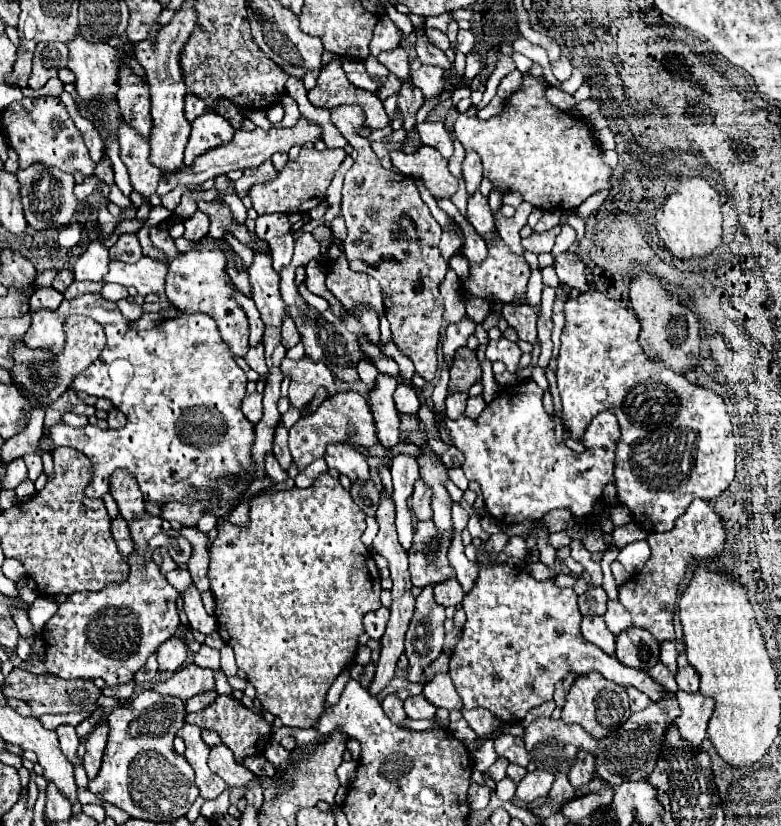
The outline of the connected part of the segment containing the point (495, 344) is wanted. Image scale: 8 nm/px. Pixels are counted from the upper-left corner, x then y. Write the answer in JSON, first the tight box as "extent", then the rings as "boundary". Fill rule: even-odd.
{"extent":[486,337,522,375],"boundary":[[[500,337],[498,341],[490,341],[488,347],[486,347],[486,357],[488,357],[490,361],[504,361],[506,367],[508,367],[508,371],[510,371],[512,375],[518,373],[520,355],[522,355],[522,351],[520,351],[518,343],[508,341],[506,337]]]}

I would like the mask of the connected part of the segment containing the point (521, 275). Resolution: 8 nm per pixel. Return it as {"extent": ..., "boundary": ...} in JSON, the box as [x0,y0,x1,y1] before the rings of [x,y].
{"extent":[462,239,530,303],"boundary":[[[498,239],[492,247],[488,247],[488,257],[482,263],[476,263],[470,267],[470,277],[468,281],[462,283],[464,293],[466,295],[474,295],[474,297],[494,297],[502,303],[520,299],[524,301],[526,297],[526,285],[530,279],[530,265],[526,263],[524,257],[516,257],[504,243],[502,239]]]}

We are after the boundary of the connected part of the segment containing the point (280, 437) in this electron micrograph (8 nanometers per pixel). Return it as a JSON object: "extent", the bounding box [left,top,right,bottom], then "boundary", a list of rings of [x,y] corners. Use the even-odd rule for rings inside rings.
{"extent":[274,423,292,471],"boundary":[[[282,423],[276,429],[276,437],[274,437],[274,457],[278,459],[280,467],[284,471],[288,471],[288,467],[292,465],[292,457],[288,451],[288,429],[282,427]]]}

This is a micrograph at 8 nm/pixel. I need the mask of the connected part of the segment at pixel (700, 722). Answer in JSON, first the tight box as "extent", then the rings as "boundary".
{"extent":[674,691,714,747],"boundary":[[[678,691],[676,699],[680,703],[682,713],[674,719],[684,741],[698,747],[706,739],[706,725],[714,709],[714,701],[700,693],[684,693]]]}

